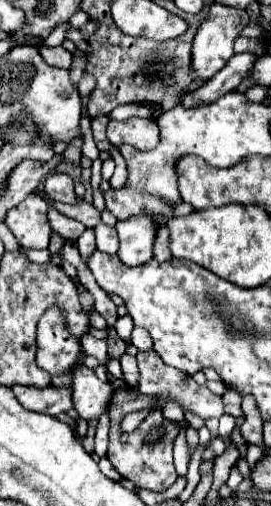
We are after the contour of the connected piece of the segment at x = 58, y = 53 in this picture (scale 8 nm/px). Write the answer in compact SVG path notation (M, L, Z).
M42 45L38 51L40 51L40 55L42 55L52 67L68 69L70 63L72 63L72 53L68 53L64 47L46 47L46 45Z

